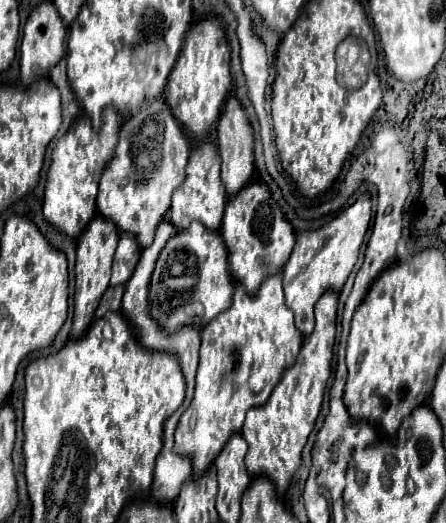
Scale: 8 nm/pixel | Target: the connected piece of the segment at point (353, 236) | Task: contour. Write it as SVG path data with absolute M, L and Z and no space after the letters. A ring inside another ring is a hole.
M362 193L354 205L350 205L344 213L336 219L326 223L316 231L304 231L296 237L296 247L284 265L284 293L286 305L294 311L296 327L306 337L314 331L314 305L326 291L336 291L344 287L348 275L352 273L360 247L364 243L368 225L370 225L372 209L370 209L370 195Z

